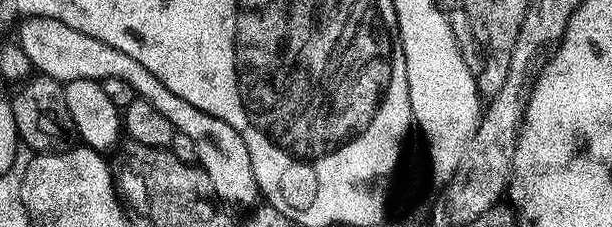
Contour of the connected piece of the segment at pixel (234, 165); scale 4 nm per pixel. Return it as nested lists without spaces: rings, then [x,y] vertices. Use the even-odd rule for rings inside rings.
[[[50,17],[26,18],[19,27],[19,44],[31,59],[33,66],[40,74],[50,80],[66,83],[71,80],[95,80],[101,82],[107,78],[123,79],[123,83],[131,83],[134,94],[143,98],[151,107],[155,107],[173,125],[176,132],[187,135],[195,143],[197,152],[196,164],[211,179],[211,187],[217,192],[218,198],[230,206],[239,205],[243,201],[251,201],[259,195],[257,180],[251,167],[251,157],[247,155],[247,143],[231,127],[231,123],[223,123],[215,115],[207,115],[207,111],[199,111],[199,107],[187,103],[175,91],[171,91],[139,59],[131,59],[131,55],[123,55],[110,44],[103,43],[85,32],[75,31],[67,27],[61,20]]]

